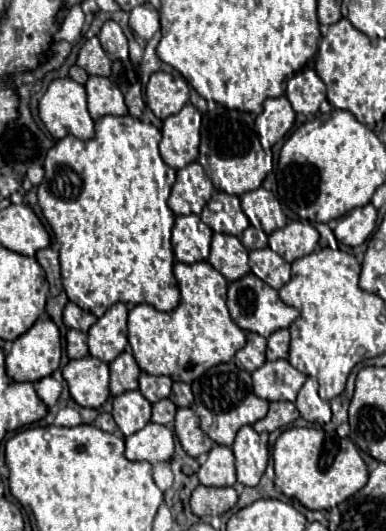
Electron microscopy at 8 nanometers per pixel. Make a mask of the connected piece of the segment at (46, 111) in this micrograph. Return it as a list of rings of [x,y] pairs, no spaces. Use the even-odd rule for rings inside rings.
[[[70,78],[50,82],[46,94],[38,102],[38,114],[54,140],[72,134],[80,140],[94,136],[94,120],[86,108],[86,90]]]

